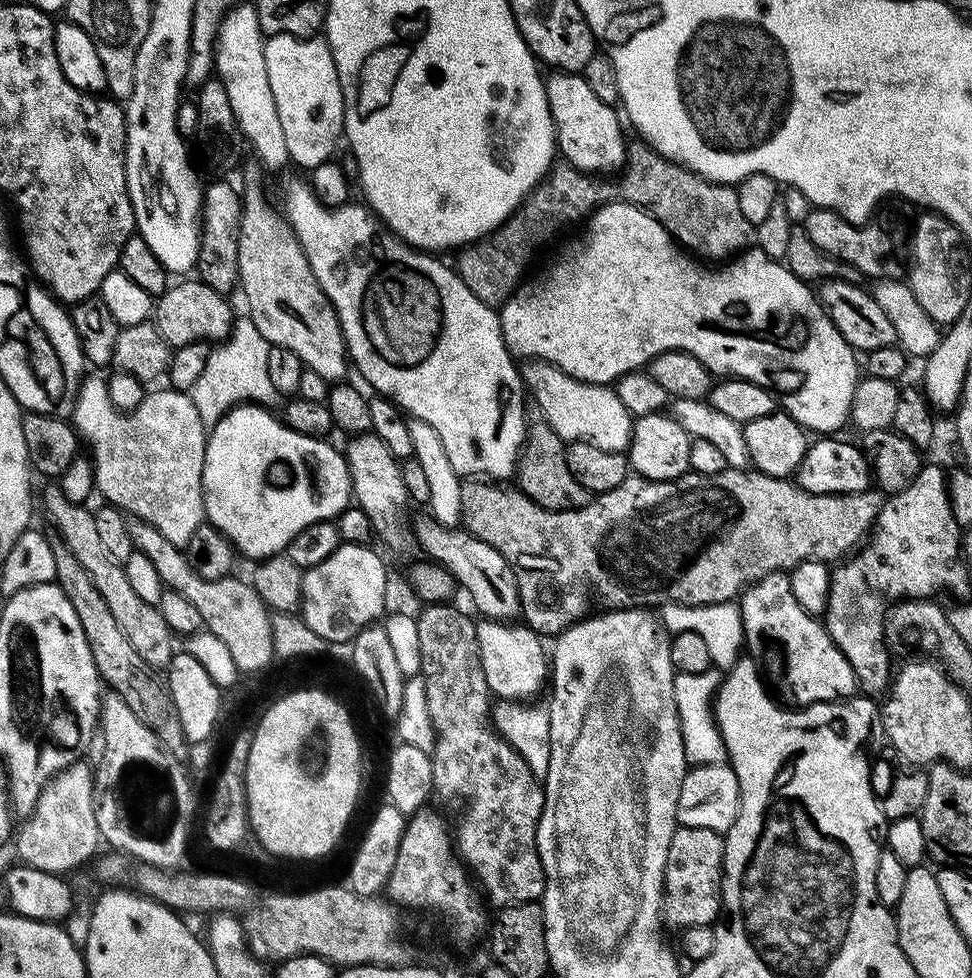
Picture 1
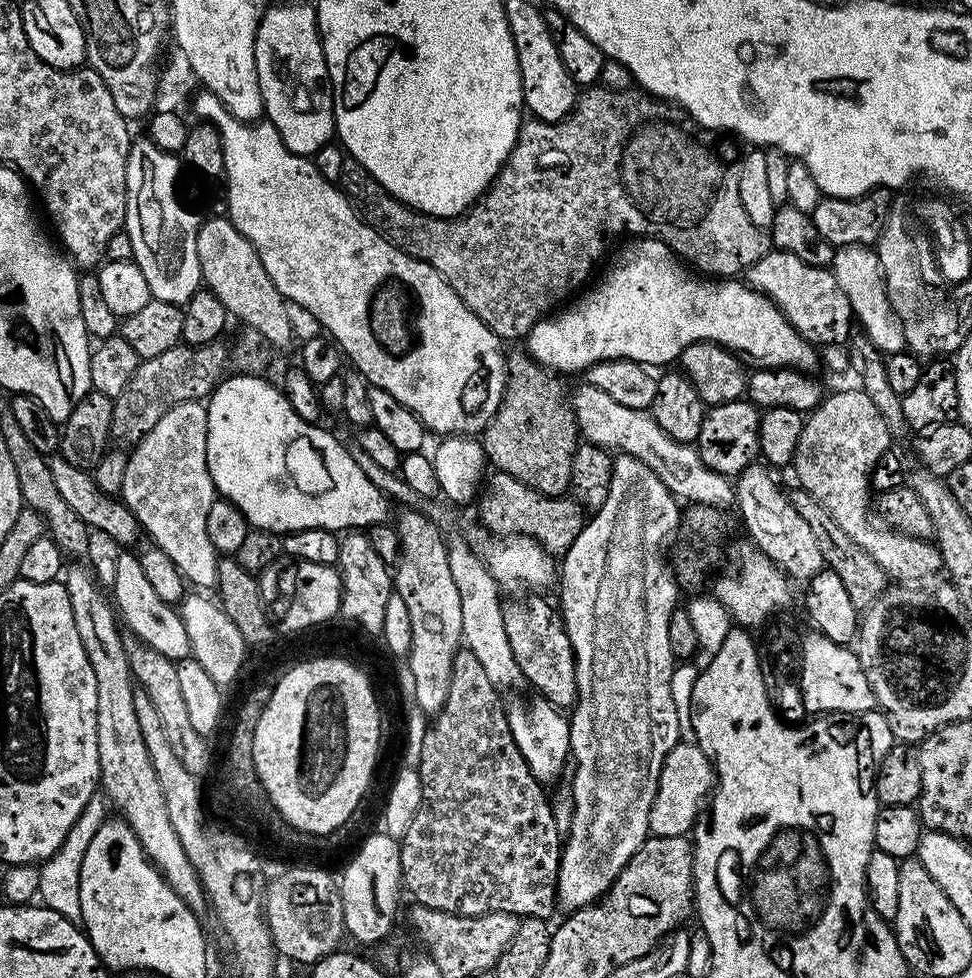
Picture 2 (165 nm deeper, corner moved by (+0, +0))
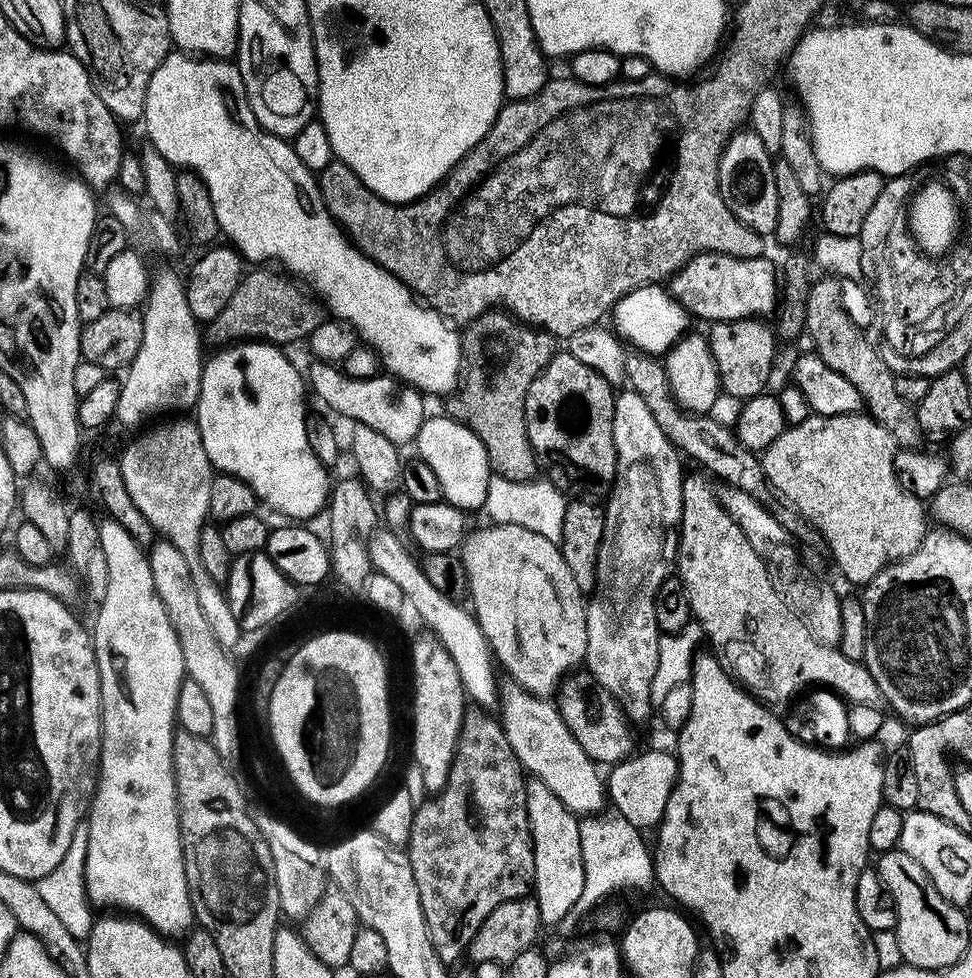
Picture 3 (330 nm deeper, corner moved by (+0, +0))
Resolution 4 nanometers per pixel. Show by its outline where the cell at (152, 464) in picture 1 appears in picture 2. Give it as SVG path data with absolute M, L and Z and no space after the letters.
M187 400L166 410L166 414L158 418L158 426L154 426L154 430L150 430L150 434L143 436L131 449L126 466L126 478L119 493L125 506L136 515L137 524L147 535L148 532L152 535L151 543L166 550L166 554L170 554L170 562L178 566L185 581L189 585L197 584L200 587L197 589L200 590L215 589L218 559L214 546L210 546L210 537L206 534L206 514L210 510L210 502L218 498L206 462L207 437L208 410L201 401Z

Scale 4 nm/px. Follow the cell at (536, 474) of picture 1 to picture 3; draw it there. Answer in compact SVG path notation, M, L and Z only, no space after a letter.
M503 310L486 311L478 318L474 318L470 321L463 329L462 347L464 349L464 363L462 365L462 379L456 391L447 397L446 403L448 403L448 408L446 408L446 412L452 419L457 420L459 424L467 424L470 431L481 439L482 445L486 448L486 455L489 459L491 471L504 479L510 479L516 483L526 483L537 479L538 465L536 462L536 455L530 446L530 438L526 434L526 394L528 393L529 386L536 381L541 370L543 370L545 366L552 361L552 357L556 355L558 351L558 345L556 344L558 344L557 337L552 336L548 332L544 332L540 328L534 328L530 324L525 324L523 320L517 320L512 313Z

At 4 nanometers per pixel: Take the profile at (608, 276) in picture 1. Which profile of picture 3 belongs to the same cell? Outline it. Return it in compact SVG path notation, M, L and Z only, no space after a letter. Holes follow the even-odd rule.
M647 284L620 299L610 313L610 324L621 340L633 349L660 358L671 352L680 337L689 331L690 313L660 284ZM612 320L612 321L611 321ZM632 343L632 344L631 344Z

